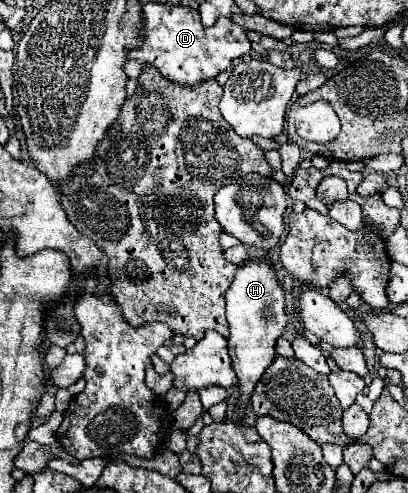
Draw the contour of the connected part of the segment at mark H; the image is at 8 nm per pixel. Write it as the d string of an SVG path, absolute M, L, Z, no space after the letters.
M250 259L240 265L232 285L226 291L226 319L230 325L228 353L238 377L240 403L248 403L250 395L266 371L266 367L276 357L276 339L284 333L286 311L284 311L284 289L272 269L264 259Z

